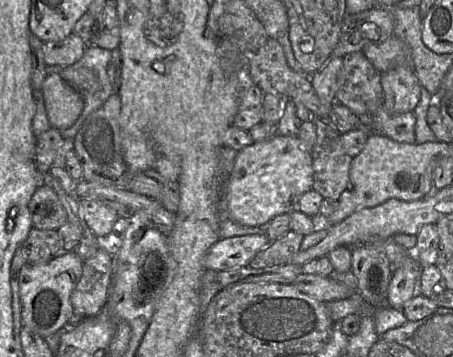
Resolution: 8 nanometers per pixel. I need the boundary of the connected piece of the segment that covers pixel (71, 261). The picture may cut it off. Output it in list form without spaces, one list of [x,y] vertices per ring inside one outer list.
[[[73,251],[62,256],[53,257],[49,261],[40,264],[27,262],[20,271],[19,293],[22,307],[22,324],[38,333],[43,338],[53,335],[61,328],[69,328],[68,323],[73,318],[73,306],[71,295],[79,282],[83,272],[83,259],[78,251]]]

